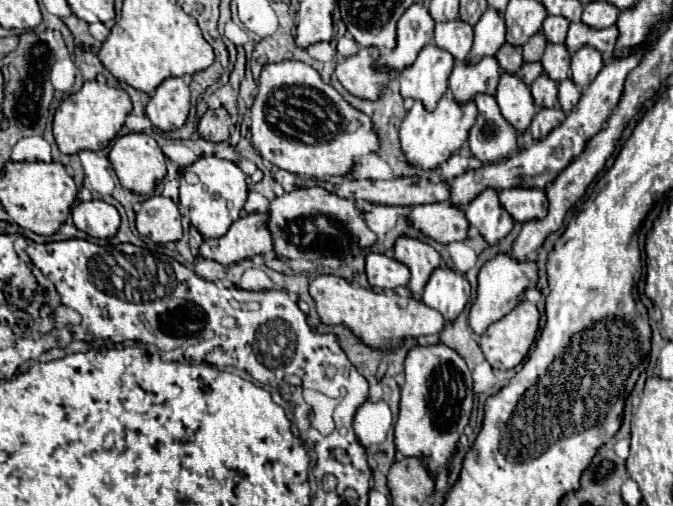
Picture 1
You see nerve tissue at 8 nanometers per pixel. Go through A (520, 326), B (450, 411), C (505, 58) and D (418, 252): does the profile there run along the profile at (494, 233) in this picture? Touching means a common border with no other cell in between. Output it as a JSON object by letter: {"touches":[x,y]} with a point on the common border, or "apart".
{"A":"apart","B":"apart","C":"apart","D":"apart"}

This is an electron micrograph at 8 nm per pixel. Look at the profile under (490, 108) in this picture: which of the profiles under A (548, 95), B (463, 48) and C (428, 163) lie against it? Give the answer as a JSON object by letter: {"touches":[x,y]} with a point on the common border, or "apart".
{"A":"apart","B":"apart","C":{"touches":[475,120]}}

